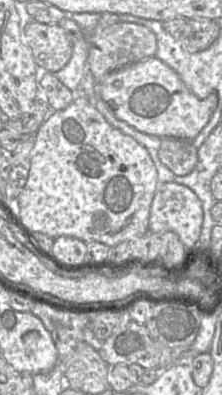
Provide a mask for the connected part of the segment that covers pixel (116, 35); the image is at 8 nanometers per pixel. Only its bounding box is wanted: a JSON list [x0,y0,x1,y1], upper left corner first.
[58,16,157,82]

